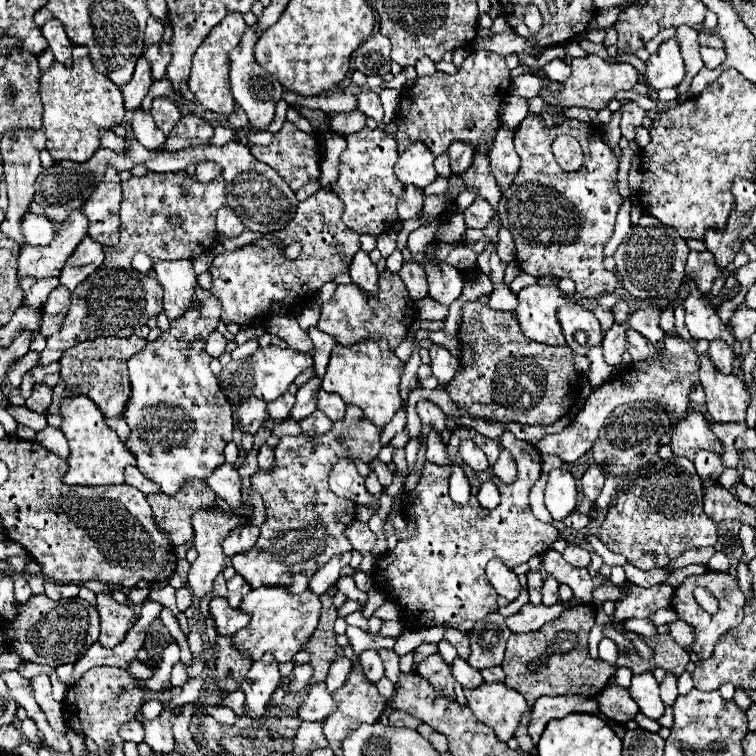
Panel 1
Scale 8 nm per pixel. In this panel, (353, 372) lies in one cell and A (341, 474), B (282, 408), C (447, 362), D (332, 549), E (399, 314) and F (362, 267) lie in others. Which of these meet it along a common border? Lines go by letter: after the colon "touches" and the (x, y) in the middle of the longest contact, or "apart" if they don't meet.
A: apart
B: apart
C: apart
D: touches (364, 415)
E: touches (368, 339)
F: apart

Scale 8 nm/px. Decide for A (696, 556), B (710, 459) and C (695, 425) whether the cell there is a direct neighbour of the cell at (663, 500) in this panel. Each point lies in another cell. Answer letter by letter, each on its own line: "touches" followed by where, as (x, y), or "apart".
A: touches (685, 551)
B: touches (697, 475)
C: touches (683, 457)

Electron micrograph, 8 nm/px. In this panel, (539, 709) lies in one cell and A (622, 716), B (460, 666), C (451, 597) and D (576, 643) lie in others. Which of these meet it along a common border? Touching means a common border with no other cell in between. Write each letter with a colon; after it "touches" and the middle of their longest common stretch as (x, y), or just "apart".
A: touches (597, 704)
B: apart
C: apart
D: touches (549, 695)

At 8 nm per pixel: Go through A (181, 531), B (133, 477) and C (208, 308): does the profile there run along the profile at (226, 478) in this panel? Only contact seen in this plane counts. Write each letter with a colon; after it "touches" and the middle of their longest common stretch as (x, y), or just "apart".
A: touches (210, 487)
B: apart
C: touches (214, 469)

